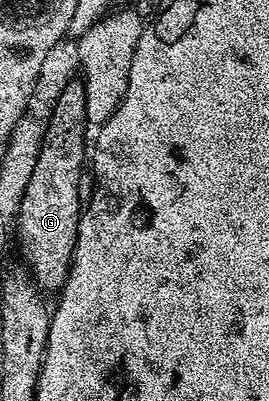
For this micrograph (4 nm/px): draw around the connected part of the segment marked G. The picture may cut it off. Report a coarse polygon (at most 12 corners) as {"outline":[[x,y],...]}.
{"outline":[[86,83],[55,95],[19,202],[44,292],[71,272],[88,162]]}

